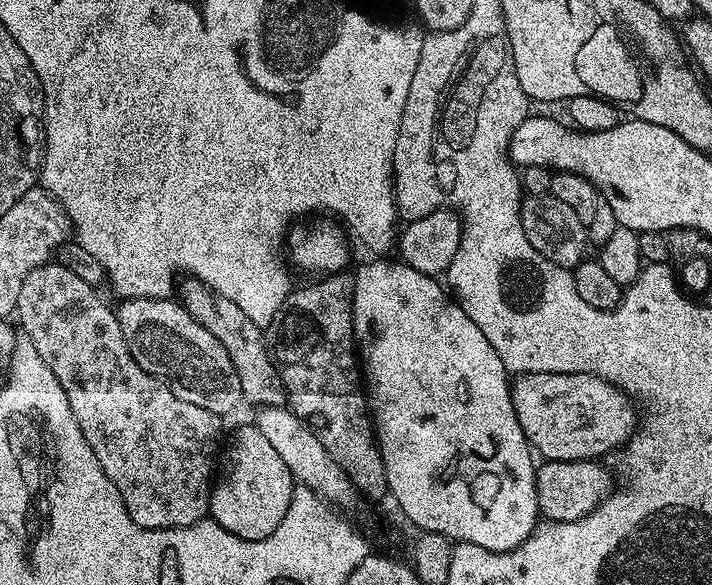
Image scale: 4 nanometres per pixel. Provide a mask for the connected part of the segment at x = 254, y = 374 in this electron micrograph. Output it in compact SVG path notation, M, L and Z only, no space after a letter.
M195 278L179 281L178 300L199 324L206 326L206 330L210 330L210 334L222 342L226 354L230 354L230 362L234 362L234 370L238 370L238 382L242 382L244 400L260 408L281 407L286 400L284 387L276 372L276 365L268 355L268 345L264 342L262 329L250 322L250 317L235 302L230 302L230 298L222 298L222 294L212 291Z

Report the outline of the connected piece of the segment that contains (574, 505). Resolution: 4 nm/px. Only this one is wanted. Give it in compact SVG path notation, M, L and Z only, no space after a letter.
M544 460L536 469L536 493L545 521L574 522L586 518L613 491L614 476L595 460Z

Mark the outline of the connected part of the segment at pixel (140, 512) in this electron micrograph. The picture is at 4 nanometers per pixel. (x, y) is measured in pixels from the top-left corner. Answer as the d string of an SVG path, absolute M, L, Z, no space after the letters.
M49 262L38 266L34 270L30 270L30 274L26 274L26 279L22 282L22 290L18 293L15 315L20 316L21 325L19 324L19 327L22 332L22 327L24 327L23 335L30 342L34 342L34 350L38 350L42 362L46 362L46 366L50 366L50 370L54 370L54 378L58 378L62 390L66 390L64 399L70 402L72 419L78 422L80 436L86 438L88 449L94 450L97 468L104 471L104 476L110 478L110 482L114 482L114 487L118 489L120 495L121 505L128 511L130 518L134 518L134 522L143 528L185 528L196 524L209 515L208 503L212 497L214 483L212 463L215 460L217 463L218 453L222 448L220 435L224 432L223 426L220 425L223 424L221 417L215 416L210 410L202 410L202 406L193 406L191 402L182 402L182 398L178 398L178 394L174 394L170 390L170 386L166 386L158 378L154 378L154 374L146 374L146 370L142 370L142 366L138 366L138 362L134 362L134 358L126 346L126 338L122 334L119 315L98 293L100 292L95 287L82 282L82 278L78 278L78 275L68 270L64 265Z

